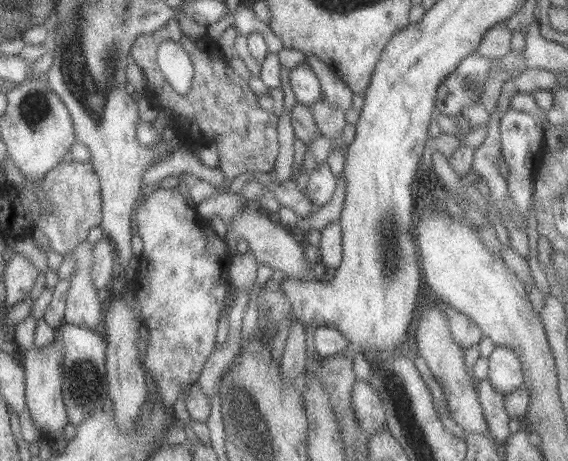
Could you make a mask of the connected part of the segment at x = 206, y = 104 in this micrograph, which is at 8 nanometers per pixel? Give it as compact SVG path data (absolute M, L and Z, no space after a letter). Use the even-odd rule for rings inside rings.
M175 18L163 24L157 31L141 34L133 40L130 59L141 70L145 81L145 97L159 110L168 110L171 120L170 129L175 132L183 145L198 151L213 144L218 156L218 169L227 181L243 172L271 173L277 156L278 142L276 133L277 117L272 111L263 111L257 105L253 91L228 64L219 56L211 54L211 48L205 50L199 46L199 40L187 38L177 28ZM169 40L183 48L189 56L192 66L192 83L185 94L177 94L164 79L158 79L159 72L153 67L153 52L159 44Z

